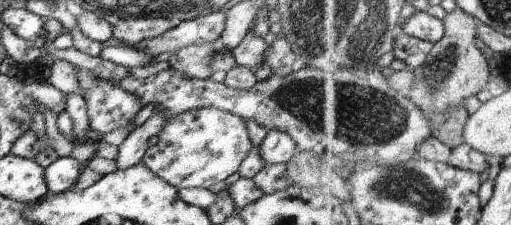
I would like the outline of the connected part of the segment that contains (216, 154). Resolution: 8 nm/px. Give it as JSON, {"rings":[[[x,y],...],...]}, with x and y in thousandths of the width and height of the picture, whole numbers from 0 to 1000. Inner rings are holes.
{"rings":[[[421,476],[368,489],[341,520],[327,524],[323,564],[307,591],[307,636],[292,653],[280,689],[278,720],[307,791],[329,822],[354,836],[407,840],[429,804],[440,800],[448,778],[466,760],[472,716],[479,707],[483,671],[493,653],[489,609],[479,573],[476,533],[444,493]]]}

